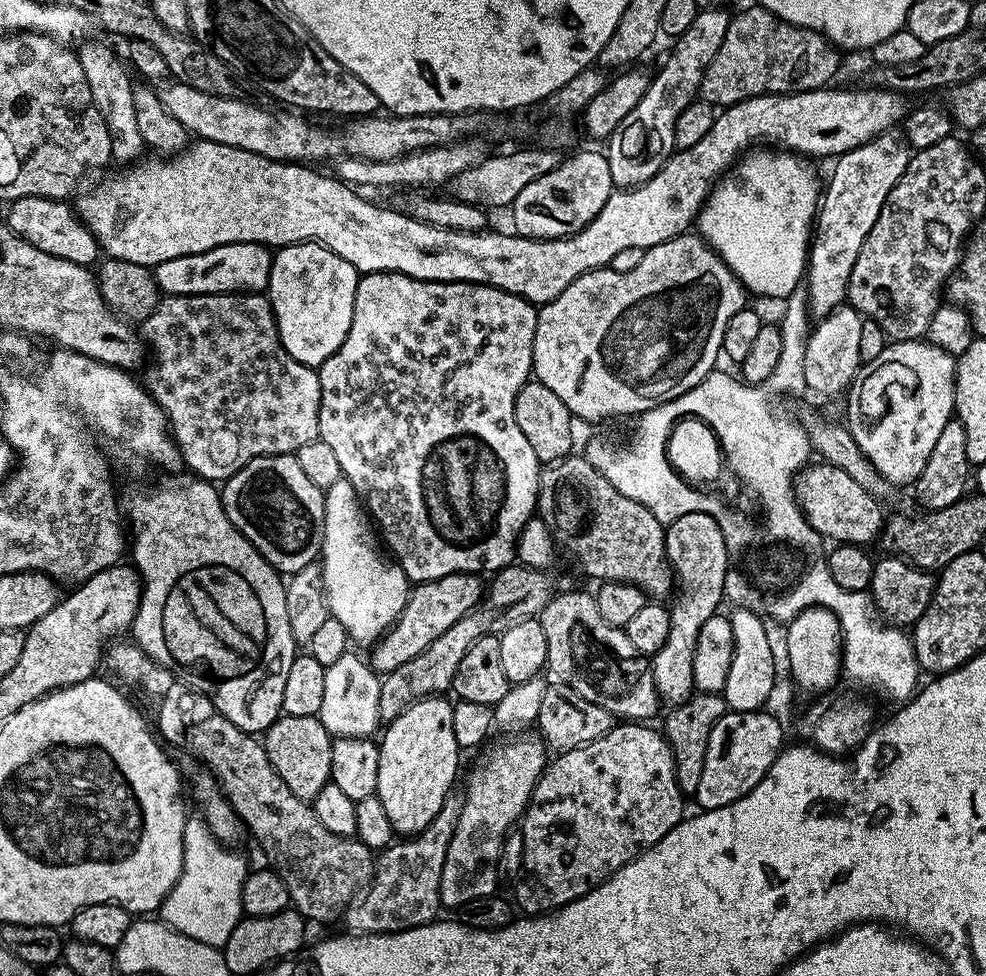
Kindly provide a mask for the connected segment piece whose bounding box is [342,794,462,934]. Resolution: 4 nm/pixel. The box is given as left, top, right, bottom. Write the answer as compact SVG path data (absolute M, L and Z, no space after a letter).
M449 794L438 818L415 836L397 839L376 856L376 869L372 883L362 894L344 909L342 924L352 934L362 932L401 932L431 924L441 911L440 883L442 866L446 862L446 850L450 850L450 838L454 838L456 823L460 817L462 800Z

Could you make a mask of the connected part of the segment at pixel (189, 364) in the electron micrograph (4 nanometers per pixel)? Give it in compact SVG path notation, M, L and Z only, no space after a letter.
M219 292L205 296L164 296L155 310L142 321L142 339L150 349L150 363L148 373L142 376L142 383L148 393L158 402L158 406L166 414L170 435L176 441L180 450L183 467L188 467L189 473L199 479L213 482L223 482L242 466L246 466L259 456L286 456L294 454L306 442L317 439L320 435L318 414L320 413L320 373L315 368L306 366L294 358L282 346L276 319L272 313L272 304L264 294L237 294L234 292Z

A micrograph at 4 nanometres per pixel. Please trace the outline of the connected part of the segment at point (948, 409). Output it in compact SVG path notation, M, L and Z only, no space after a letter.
M924 338L897 340L887 346L861 367L847 389L846 427L883 480L893 486L911 485L930 459L942 426L953 419L957 357Z

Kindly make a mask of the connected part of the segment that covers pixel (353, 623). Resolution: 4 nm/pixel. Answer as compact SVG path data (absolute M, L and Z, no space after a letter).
M343 478L334 481L324 494L324 527L318 563L330 616L345 627L349 641L356 643L357 640L365 646L375 644L402 614L410 581L395 559L382 551L381 541L354 486Z

